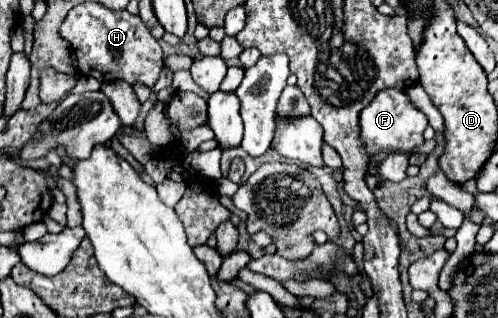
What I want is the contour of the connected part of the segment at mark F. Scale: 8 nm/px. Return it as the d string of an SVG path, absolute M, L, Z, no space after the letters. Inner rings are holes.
M385 88L361 110L359 114L359 138L369 158L391 150L393 154L411 154L415 146L425 142L423 132L427 128L427 116L411 102L405 90Z

